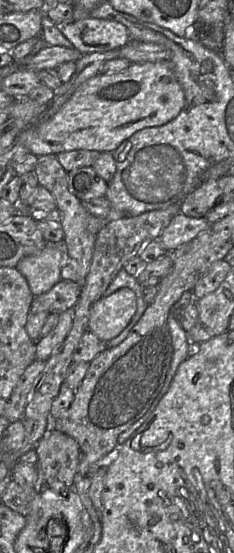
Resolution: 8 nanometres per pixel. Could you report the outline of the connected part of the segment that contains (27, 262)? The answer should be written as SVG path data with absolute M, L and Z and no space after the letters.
M48 244L39 253L22 258L16 269L26 278L34 296L46 293L61 280L61 268L66 261L62 244Z

